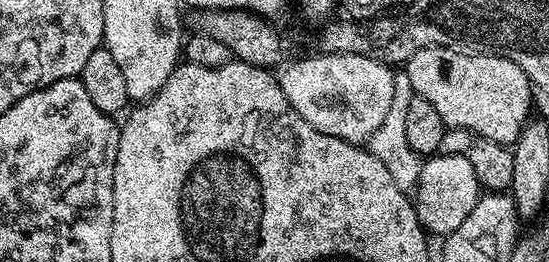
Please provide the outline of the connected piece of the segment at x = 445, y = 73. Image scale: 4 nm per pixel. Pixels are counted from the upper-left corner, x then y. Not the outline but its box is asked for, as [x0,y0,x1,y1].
[405,46,531,146]

